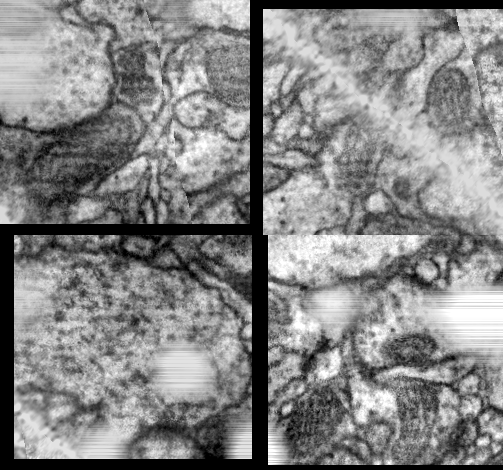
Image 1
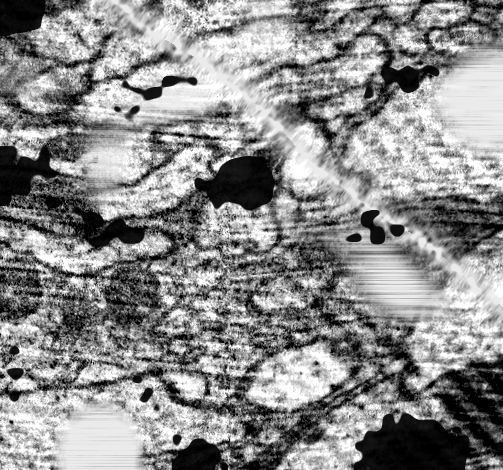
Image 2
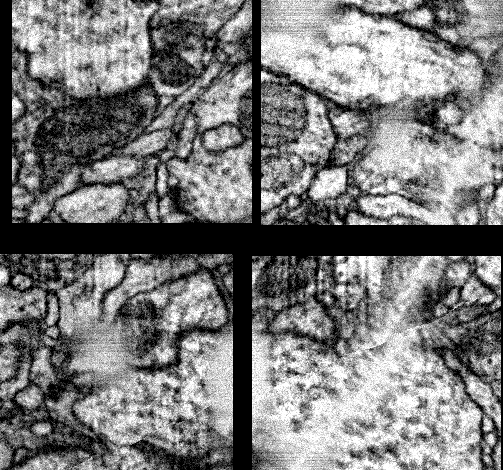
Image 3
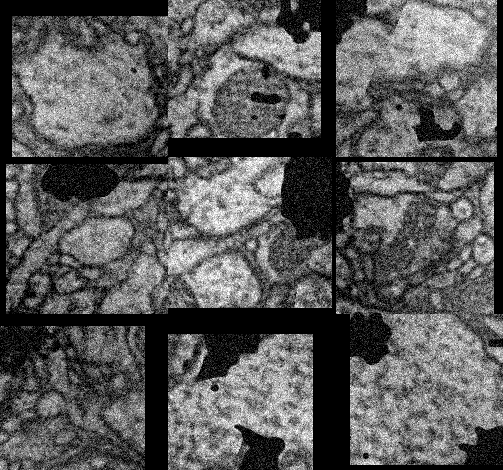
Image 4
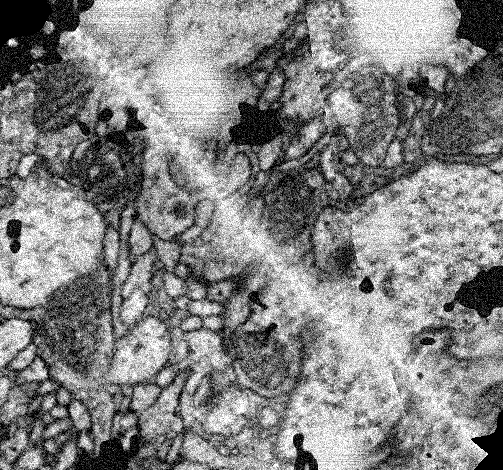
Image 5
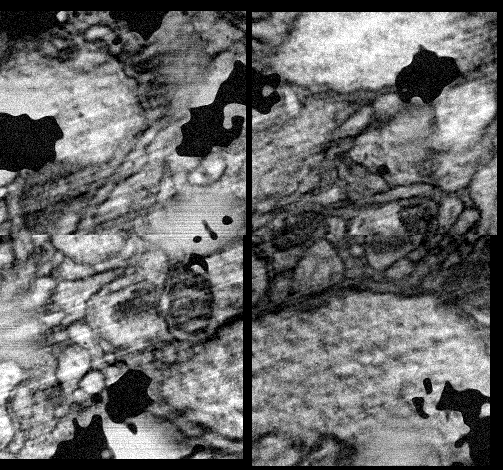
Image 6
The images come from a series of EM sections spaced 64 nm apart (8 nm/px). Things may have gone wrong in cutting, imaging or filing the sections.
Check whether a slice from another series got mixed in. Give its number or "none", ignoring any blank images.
2

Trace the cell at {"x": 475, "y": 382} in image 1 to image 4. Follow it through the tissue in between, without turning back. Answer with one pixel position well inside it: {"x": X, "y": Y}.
{"x": 462, "y": 209}

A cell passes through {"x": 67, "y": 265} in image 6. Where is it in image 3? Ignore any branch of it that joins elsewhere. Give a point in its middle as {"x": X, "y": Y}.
{"x": 22, "y": 282}

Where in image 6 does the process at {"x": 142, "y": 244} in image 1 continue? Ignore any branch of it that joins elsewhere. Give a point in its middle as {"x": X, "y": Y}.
{"x": 403, "y": 269}

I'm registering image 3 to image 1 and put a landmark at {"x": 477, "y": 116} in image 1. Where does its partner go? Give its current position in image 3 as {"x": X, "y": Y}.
{"x": 158, "y": 351}

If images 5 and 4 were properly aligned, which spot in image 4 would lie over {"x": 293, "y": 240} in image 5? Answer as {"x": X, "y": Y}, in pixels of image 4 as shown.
{"x": 283, "y": 269}

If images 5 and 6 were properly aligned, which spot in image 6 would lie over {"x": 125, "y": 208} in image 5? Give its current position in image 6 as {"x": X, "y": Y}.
{"x": 156, "y": 122}

